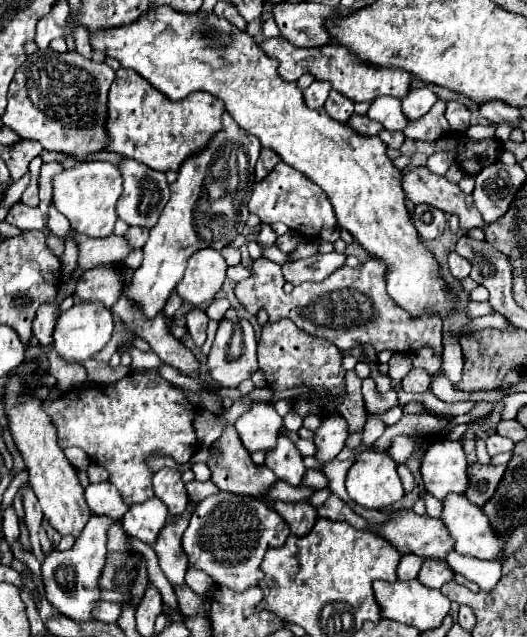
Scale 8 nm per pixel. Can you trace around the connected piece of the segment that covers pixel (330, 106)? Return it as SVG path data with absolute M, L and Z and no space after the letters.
M331 92L329 94L329 98L327 98L327 102L325 102L325 110L327 110L327 114L333 118L333 120L339 120L339 122L347 122L349 118L351 118L351 114L353 114L353 106L355 106L355 102L351 102L347 96L343 96L343 94L339 94L339 92Z

